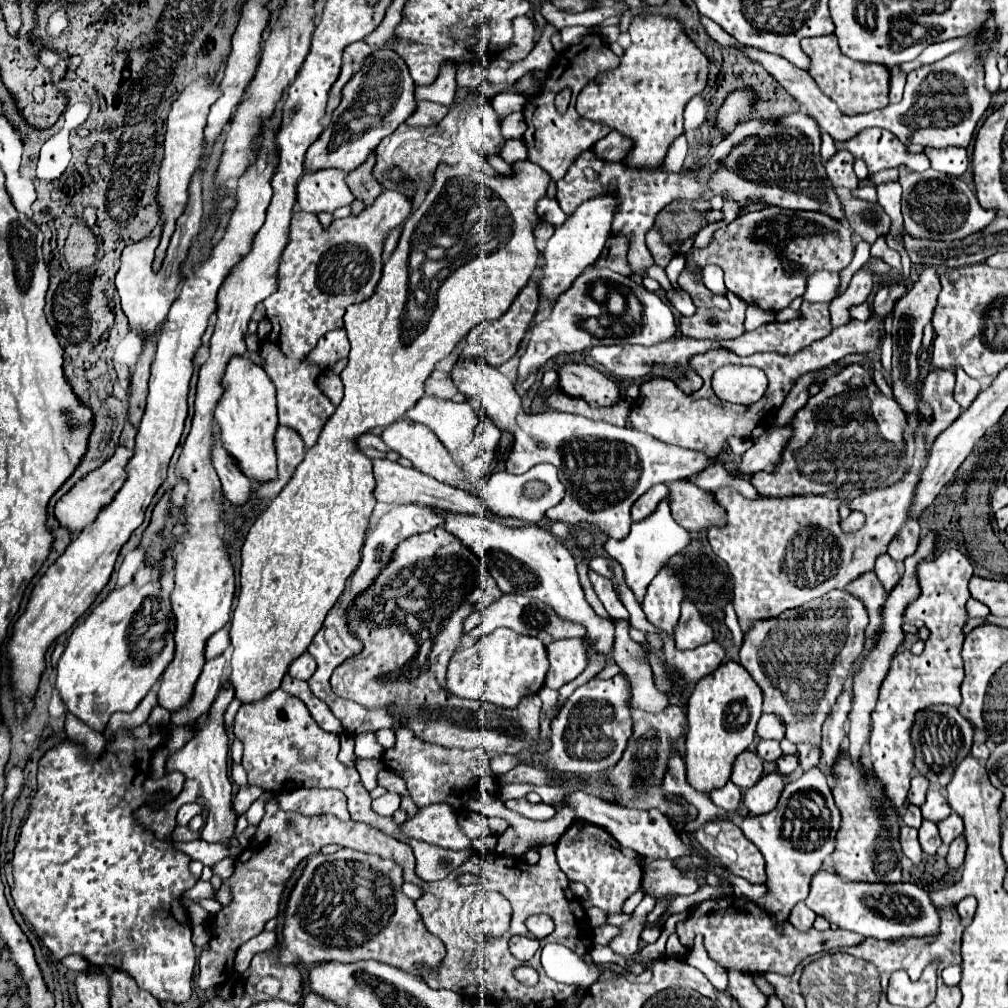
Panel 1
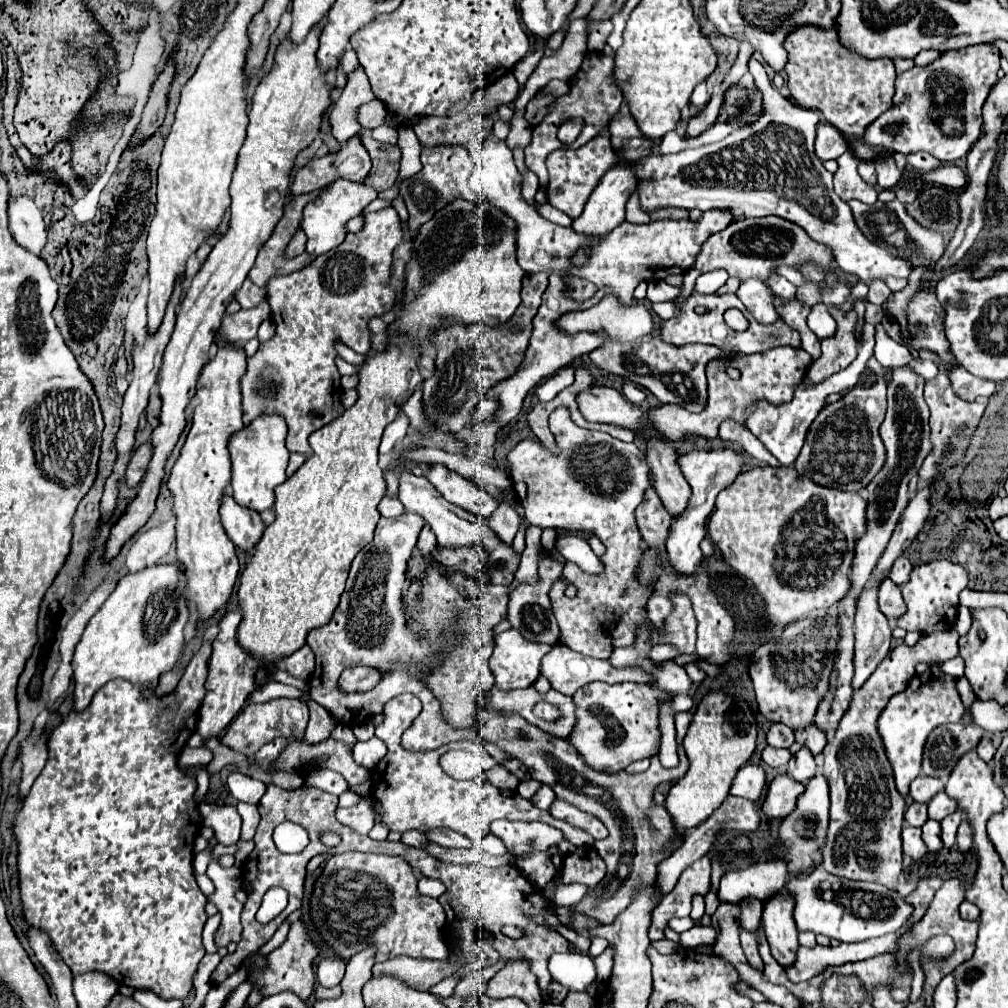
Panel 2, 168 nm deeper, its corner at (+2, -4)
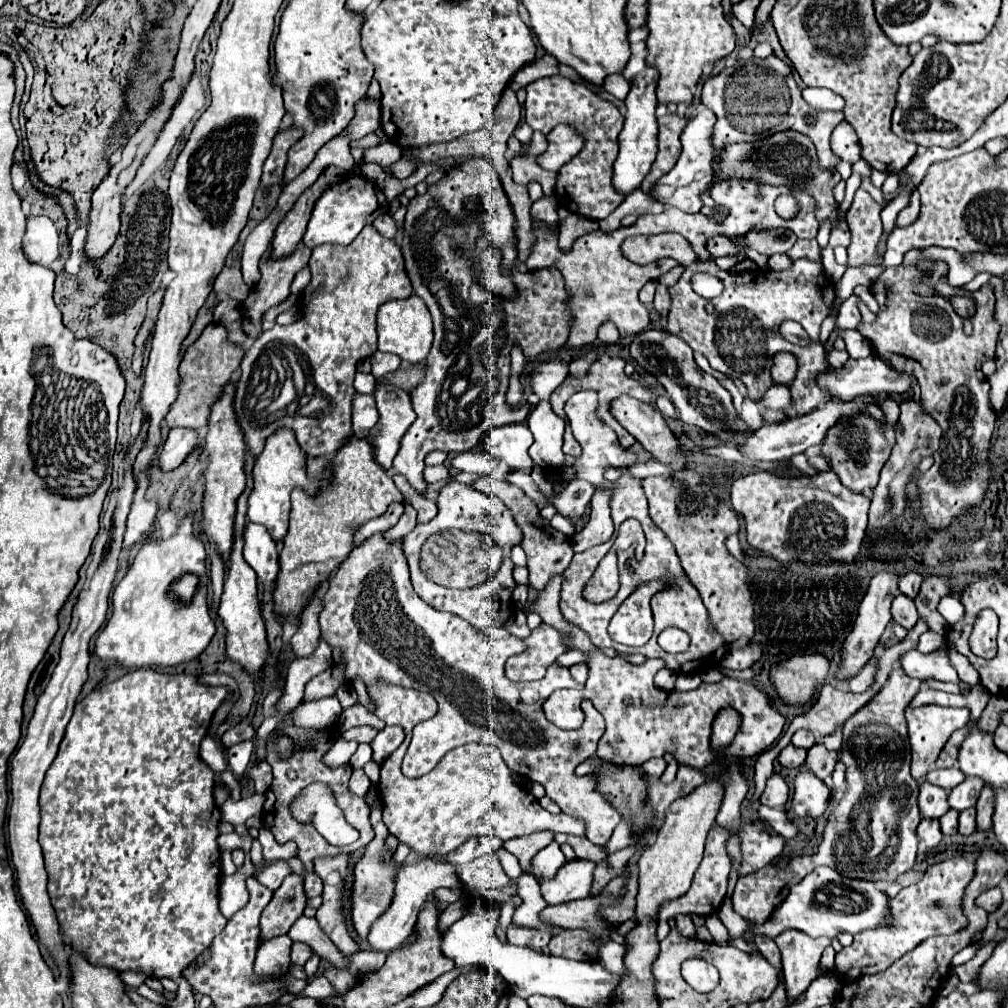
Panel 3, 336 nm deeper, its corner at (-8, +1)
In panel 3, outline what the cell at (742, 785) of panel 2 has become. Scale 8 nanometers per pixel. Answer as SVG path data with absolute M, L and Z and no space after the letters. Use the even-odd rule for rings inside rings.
M773 773L767 781L767 787L765 787L761 799L759 799L761 805L781 809L781 807L785 807L787 799L789 799L789 785L777 773Z

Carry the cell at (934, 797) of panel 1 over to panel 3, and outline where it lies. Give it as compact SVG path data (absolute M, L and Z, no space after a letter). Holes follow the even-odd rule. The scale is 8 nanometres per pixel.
M967 777L963 783L959 783L955 789L949 793L949 805L957 811L965 811L967 807L975 807L979 793L983 789L983 779L979 777Z

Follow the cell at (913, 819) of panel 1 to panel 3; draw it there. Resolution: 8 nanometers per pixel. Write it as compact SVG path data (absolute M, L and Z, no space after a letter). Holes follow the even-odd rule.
M923 781L921 783L921 791L919 791L919 809L921 809L921 815L923 817L941 817L949 811L949 805L947 805L947 797L949 797L949 791L943 789L943 787L937 787L929 781Z

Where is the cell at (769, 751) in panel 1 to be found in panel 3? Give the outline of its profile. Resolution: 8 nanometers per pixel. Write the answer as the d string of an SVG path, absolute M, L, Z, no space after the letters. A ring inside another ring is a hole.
M787 745L779 755L779 763L783 767L801 767L805 763L805 757L807 757L807 749L799 749L795 745Z

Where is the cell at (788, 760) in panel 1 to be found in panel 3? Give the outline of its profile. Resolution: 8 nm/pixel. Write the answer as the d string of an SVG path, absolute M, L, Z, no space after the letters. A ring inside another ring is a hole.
M813 745L813 749L809 749L809 753L807 753L805 763L819 779L825 779L833 773L837 761L839 761L837 751L829 751L829 749L825 749L825 745Z

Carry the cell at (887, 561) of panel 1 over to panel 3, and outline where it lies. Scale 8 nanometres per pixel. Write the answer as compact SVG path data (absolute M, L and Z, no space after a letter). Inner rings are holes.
M897 595L897 597L893 599L891 615L893 615L893 619L895 619L901 627L905 627L907 631L909 631L909 629L917 623L917 619L919 619L913 599L909 599L909 597L905 597L905 595Z

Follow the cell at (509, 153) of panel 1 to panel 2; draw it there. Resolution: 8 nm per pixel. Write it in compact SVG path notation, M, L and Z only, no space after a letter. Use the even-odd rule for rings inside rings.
M527 168L527 170L521 174L521 178L523 178L523 186L521 186L523 198L529 200L529 202L535 202L535 194L537 194L537 190L539 190L539 180L537 180L537 176Z

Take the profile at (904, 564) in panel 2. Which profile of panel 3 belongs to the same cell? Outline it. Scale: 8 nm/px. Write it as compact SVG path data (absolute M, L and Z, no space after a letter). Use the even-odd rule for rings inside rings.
M909 573L909 575L905 575L901 581L899 581L899 591L903 593L903 595L907 595L907 597L915 597L917 593L919 593L919 585L921 585L921 577L917 575L917 573Z

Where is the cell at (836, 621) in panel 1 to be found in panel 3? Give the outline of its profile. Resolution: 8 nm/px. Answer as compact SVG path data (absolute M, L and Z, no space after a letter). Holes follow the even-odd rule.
M795 655L773 665L771 679L787 705L805 707L813 701L815 689L825 681L827 671L829 659L825 655Z

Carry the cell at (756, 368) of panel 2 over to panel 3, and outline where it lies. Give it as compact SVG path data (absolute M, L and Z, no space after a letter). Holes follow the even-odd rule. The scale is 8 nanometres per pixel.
M779 353L779 357L775 357L771 377L781 385L789 385L795 377L795 369L797 369L795 357L791 353Z

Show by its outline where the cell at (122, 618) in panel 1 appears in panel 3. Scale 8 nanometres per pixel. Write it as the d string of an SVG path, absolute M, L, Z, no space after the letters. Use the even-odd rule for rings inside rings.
M189 513L175 535L169 539L151 539L147 541L141 551L135 555L133 565L129 567L127 575L119 581L113 589L113 615L107 625L97 633L95 639L95 655L105 661L115 661L123 667L143 667L143 665L179 665L183 661L195 659L215 635L215 621L209 613L207 605L207 567L205 567L205 547L199 537L193 533L193 513ZM185 573L195 573L199 577L199 587L189 603L169 597L169 585L177 581Z

